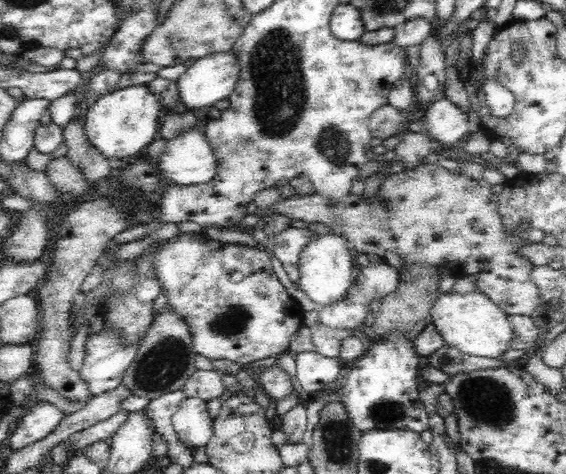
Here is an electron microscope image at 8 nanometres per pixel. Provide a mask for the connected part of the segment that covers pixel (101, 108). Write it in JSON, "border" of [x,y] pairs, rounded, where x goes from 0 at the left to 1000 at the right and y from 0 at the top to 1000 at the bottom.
{"border":[[[256,175],[196,190],[177,200],[157,226],[148,262],[150,287],[159,308],[191,338],[239,329],[254,323],[253,312],[277,295],[281,257],[288,243],[284,209],[274,196],[267,196]]]}

